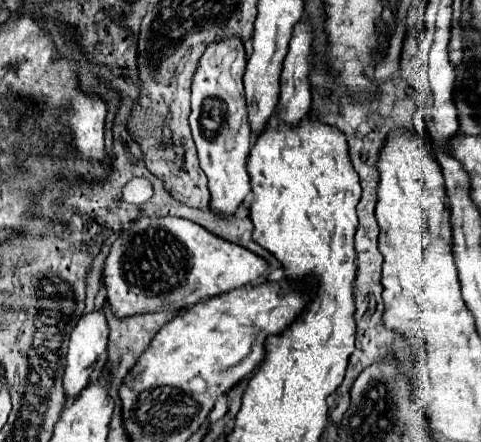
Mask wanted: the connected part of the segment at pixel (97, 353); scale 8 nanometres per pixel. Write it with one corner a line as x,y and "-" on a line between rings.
103,309
85,313
77,321
71,333
65,367
65,393
69,399
73,399
79,389
89,383
89,377
97,369
99,359
103,359
107,349
107,331
109,325

